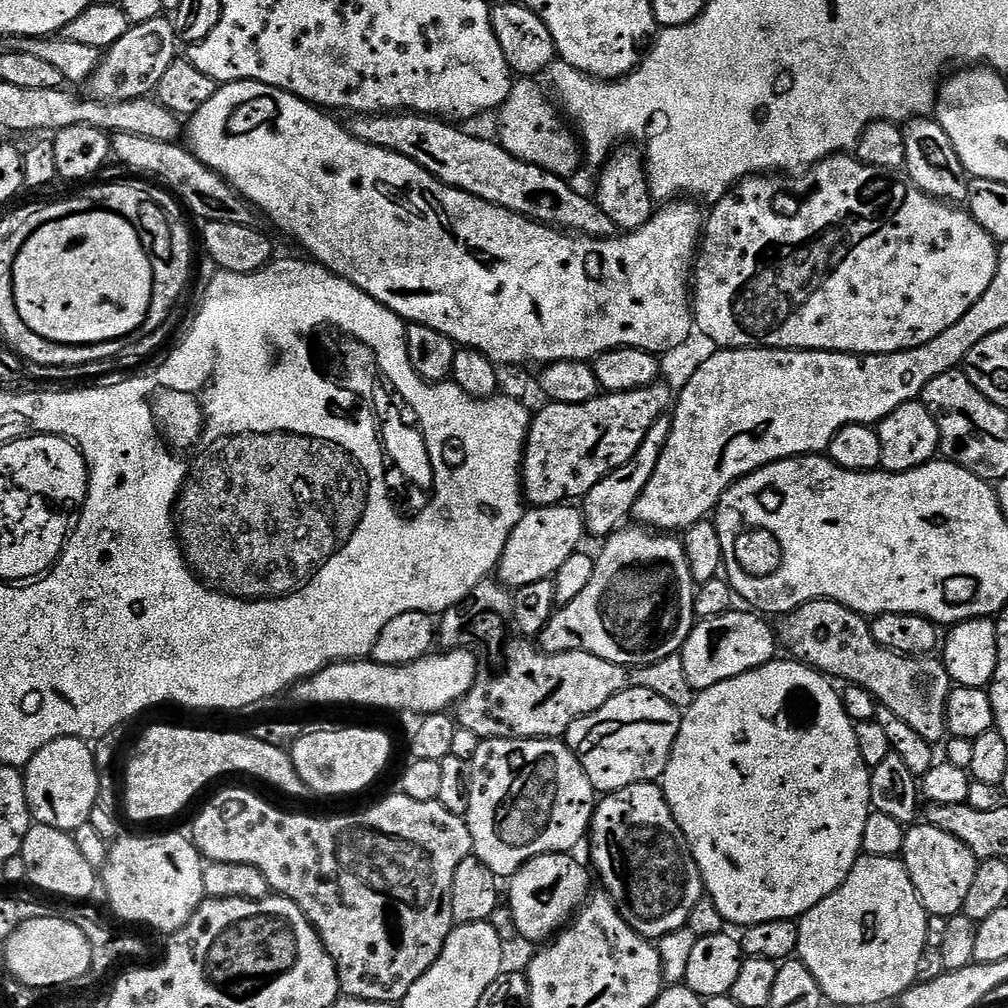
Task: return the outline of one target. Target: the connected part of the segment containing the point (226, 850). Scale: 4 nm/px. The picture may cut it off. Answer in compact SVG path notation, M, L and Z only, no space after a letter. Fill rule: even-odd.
M224 788L200 813L192 824L190 839L201 856L208 862L234 862L242 866L254 866L268 883L269 889L277 896L289 896L293 902L306 914L306 918L315 926L324 943L324 949L334 958L334 966L338 970L338 982L340 991L345 997L354 1000L369 1000L370 1002L382 1002L386 1006L399 1005L410 994L410 986L434 966L438 954L442 954L442 946L446 938L452 933L454 921L452 919L452 907L450 906L450 890L454 882L454 870L458 865L473 855L472 839L470 838L470 826L467 819L458 814L450 814L446 806L442 806L439 800L430 802L418 802L403 794L388 796L385 800L377 802L373 808L365 812L356 812L353 816L332 816L329 820L319 820L316 816L299 816L296 812L283 812L275 808L268 800L247 792L244 788Z

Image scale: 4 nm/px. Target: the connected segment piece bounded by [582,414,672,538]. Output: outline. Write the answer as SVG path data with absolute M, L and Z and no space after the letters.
M668 414L659 416L656 419L656 424L650 426L642 446L634 454L634 458L621 468L614 469L606 478L602 478L602 482L595 484L585 494L582 511L584 526L589 537L607 538L631 517L634 502L638 502L642 490L646 490L646 482L650 482L650 474L654 474L654 466L658 466L658 458L662 458L662 450L666 446L666 438L670 438L671 429L672 416Z

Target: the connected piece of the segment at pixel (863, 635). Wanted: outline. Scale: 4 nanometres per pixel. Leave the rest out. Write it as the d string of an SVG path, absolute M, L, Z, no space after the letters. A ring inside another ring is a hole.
M833 600L806 602L787 620L784 636L792 651L789 653L801 664L807 664L837 681L858 685L873 696L879 707L898 714L910 730L922 734L922 738L929 740L933 746L945 739L948 731L946 706L954 685L944 668L943 659L931 655L919 658L903 656L878 646L871 623L860 613Z

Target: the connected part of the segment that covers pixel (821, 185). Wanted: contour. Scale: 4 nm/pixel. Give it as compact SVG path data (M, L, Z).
M852 154L829 156L827 160L821 160L820 163L812 165L811 168L801 171L799 174L748 176L741 180L731 192L727 192L722 199L715 201L711 208L712 213L709 211L706 216L706 223L694 265L694 324L698 332L701 332L704 336L709 336L720 348L786 348L806 352L850 352L866 356L881 356L883 352L910 350L938 338L938 334L942 334L942 330L950 330L950 326L954 326L954 322L958 322L958 318L962 318L962 314L966 314L966 310L970 310L970 306L974 306L974 302L978 302L978 298L982 298L982 294L986 294L986 289L990 287L990 282L994 282L994 274L998 270L998 258L1000 257L998 241L990 234L986 234L986 230L982 230L982 226L978 226L978 222L972 217L971 212L963 207L953 206L951 203L927 196L922 189L917 188L911 180L903 175L883 172L881 168L875 168L874 166L866 166Z

